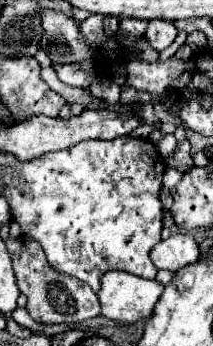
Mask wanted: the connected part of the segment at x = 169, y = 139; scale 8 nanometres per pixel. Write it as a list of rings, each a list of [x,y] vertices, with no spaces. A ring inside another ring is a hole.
[[[166,134],[164,137],[156,144],[158,152],[162,157],[166,158],[171,154],[177,146],[177,140],[174,134]]]

